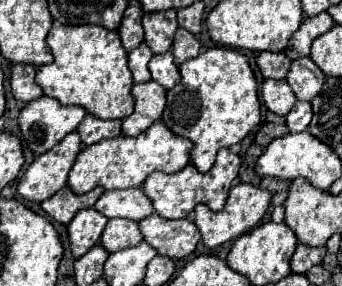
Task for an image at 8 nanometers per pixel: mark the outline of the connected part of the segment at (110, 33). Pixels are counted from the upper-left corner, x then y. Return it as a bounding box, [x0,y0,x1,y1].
[35,23,133,120]

